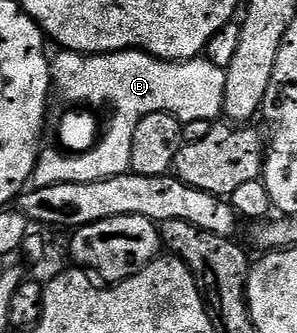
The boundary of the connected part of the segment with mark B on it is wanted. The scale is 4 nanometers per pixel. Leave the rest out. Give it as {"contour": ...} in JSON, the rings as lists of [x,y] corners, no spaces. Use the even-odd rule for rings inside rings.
{"contour":[[[135,50],[130,52],[111,52],[101,56],[83,56],[80,52],[57,51],[57,56],[51,57],[52,83],[58,96],[72,96],[72,103],[77,100],[92,100],[93,104],[108,103],[112,108],[112,128],[108,128],[108,140],[102,136],[95,147],[88,152],[63,156],[54,149],[45,147],[41,151],[36,169],[32,172],[30,181],[32,188],[45,188],[66,183],[86,183],[95,180],[108,180],[111,176],[123,176],[131,169],[130,146],[134,138],[134,130],[138,122],[146,114],[166,112],[176,117],[183,125],[196,121],[217,121],[224,111],[226,70],[214,66],[207,58],[197,58],[185,61],[160,60],[156,56],[147,55]]]}

